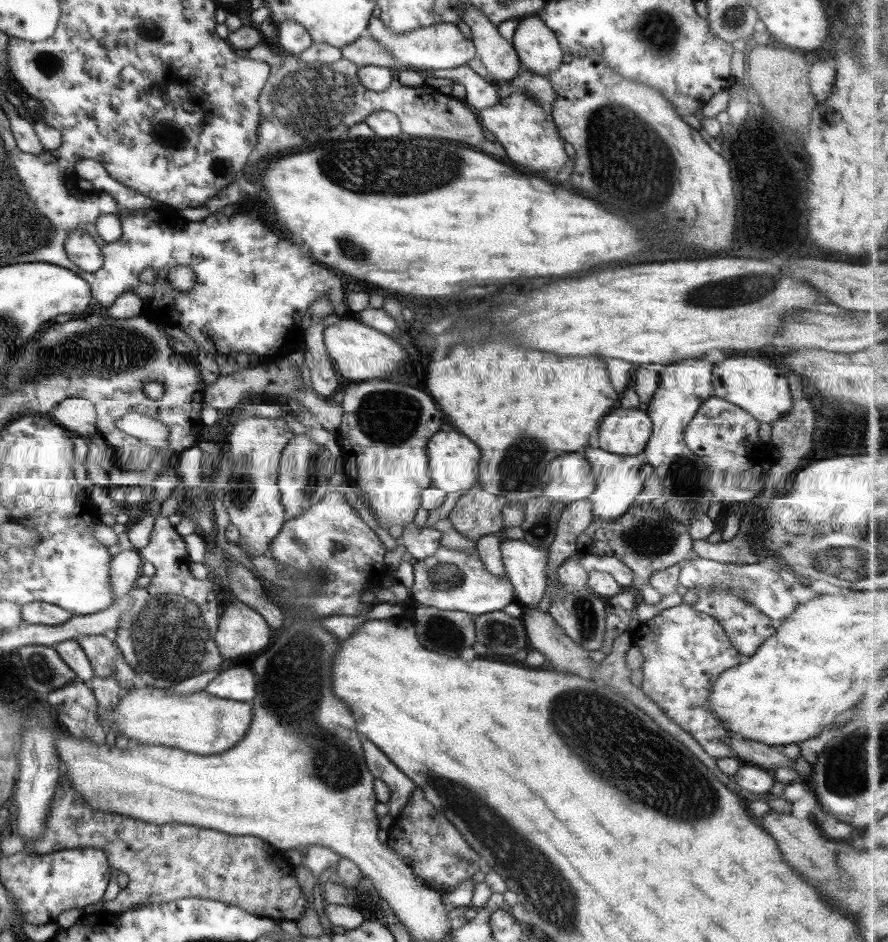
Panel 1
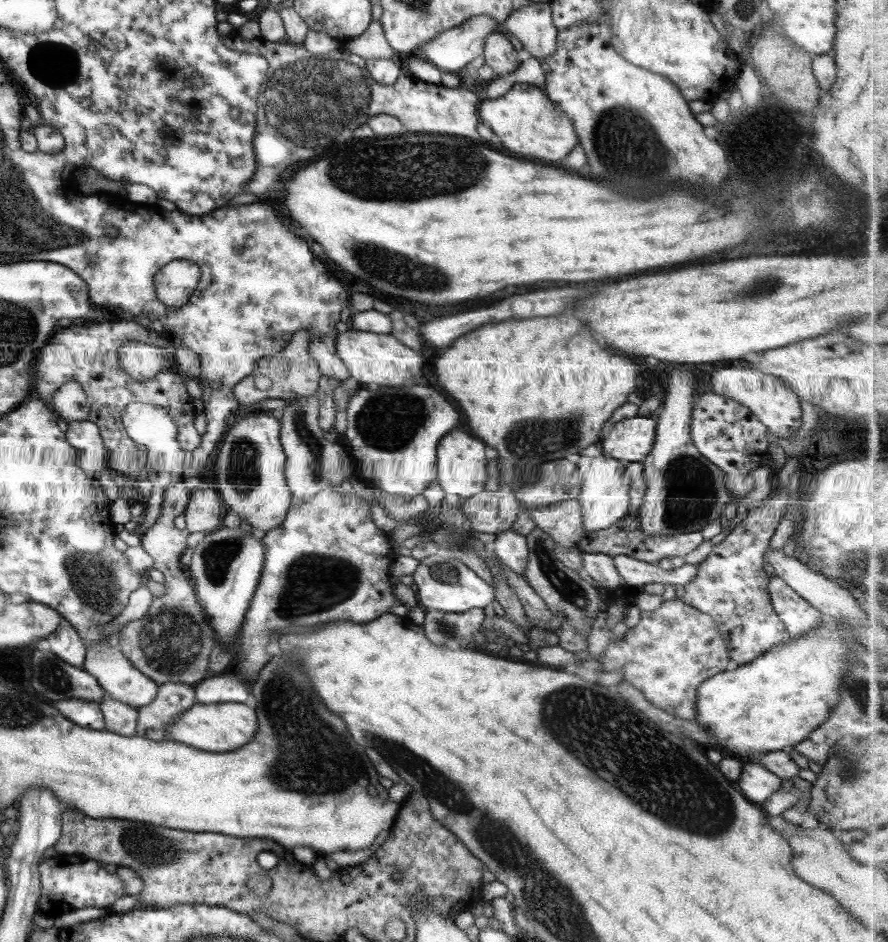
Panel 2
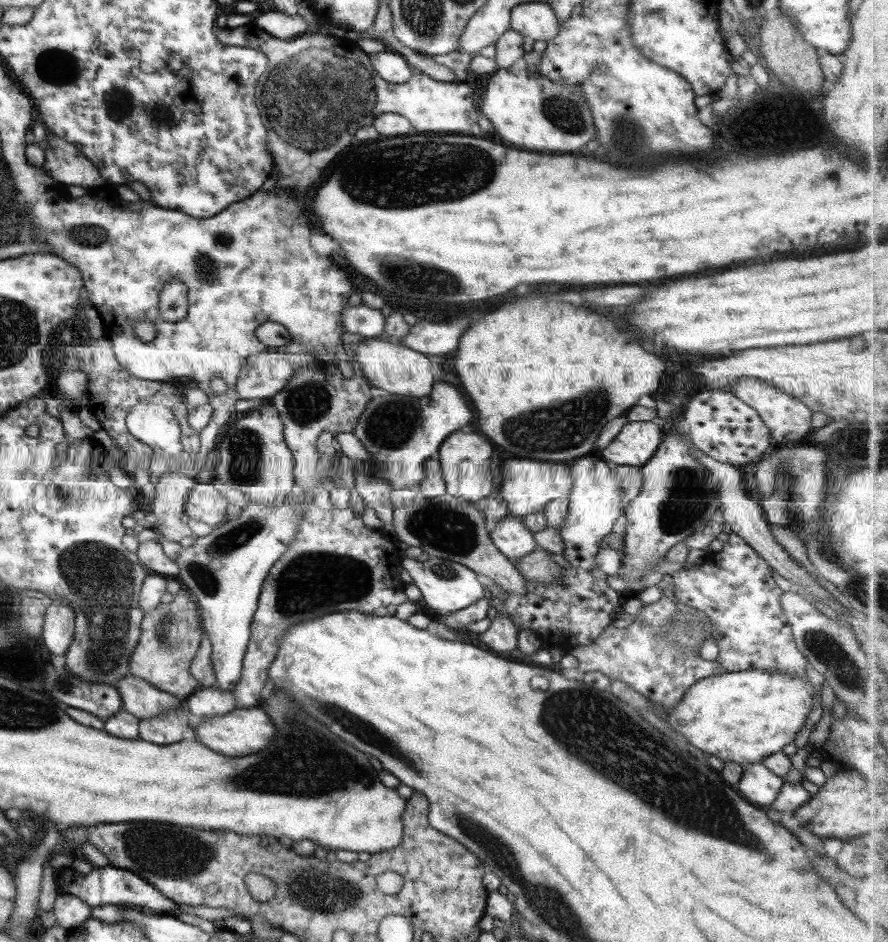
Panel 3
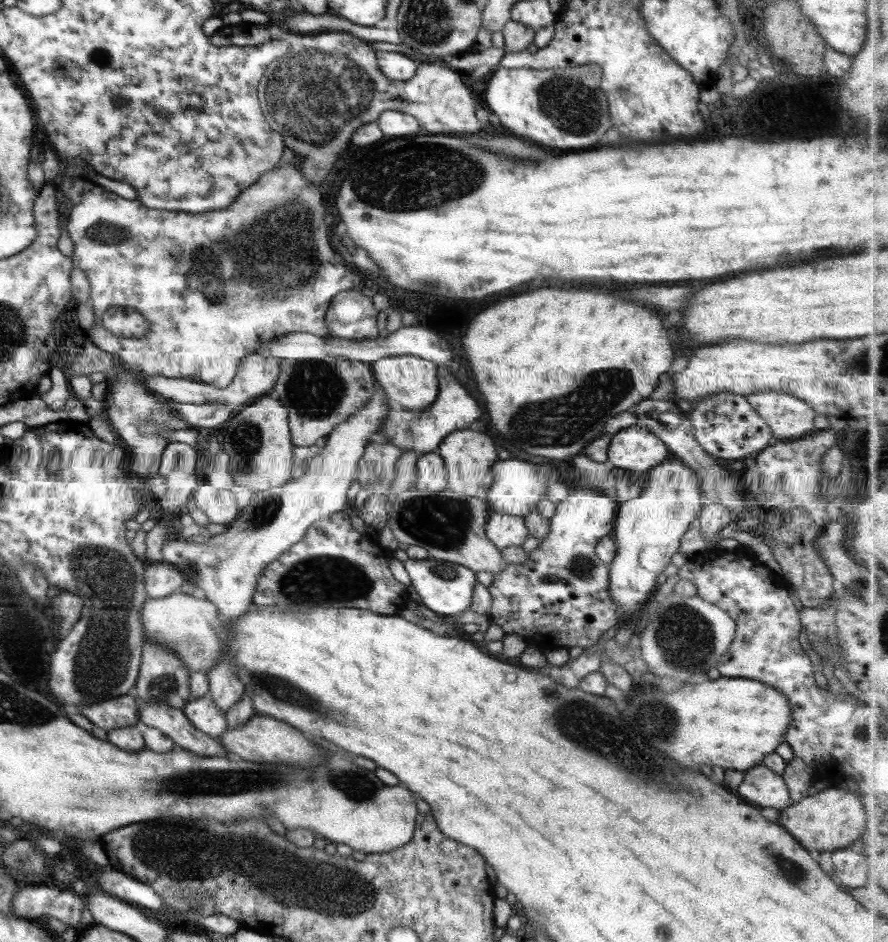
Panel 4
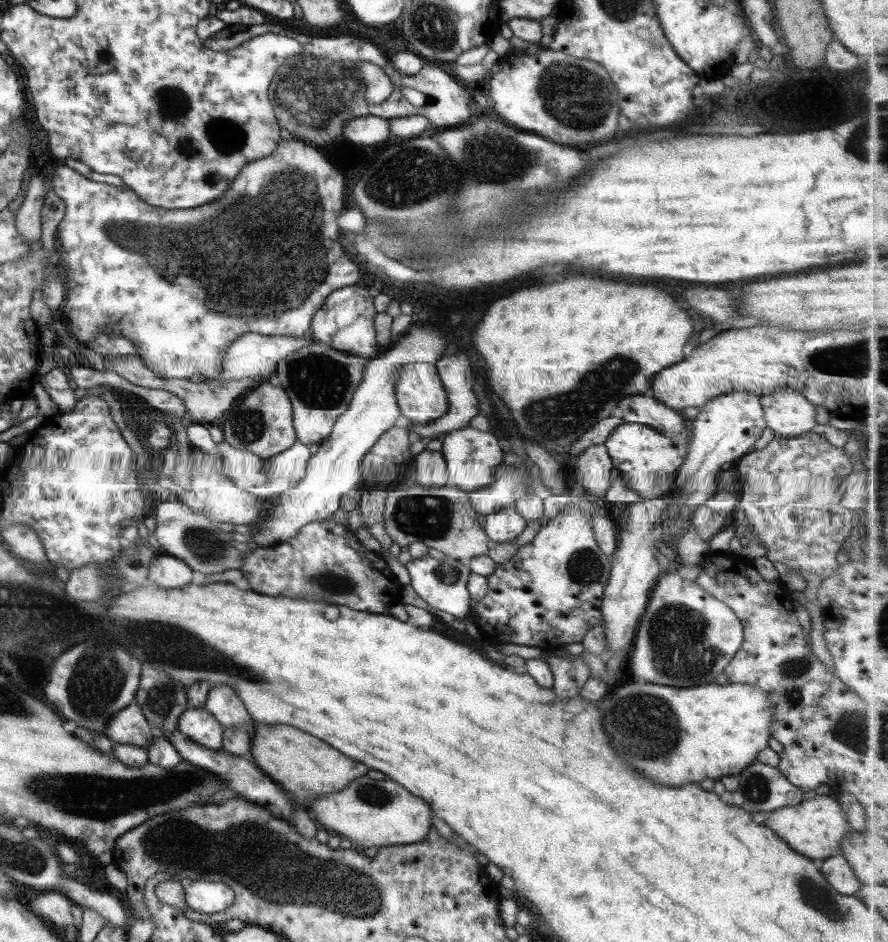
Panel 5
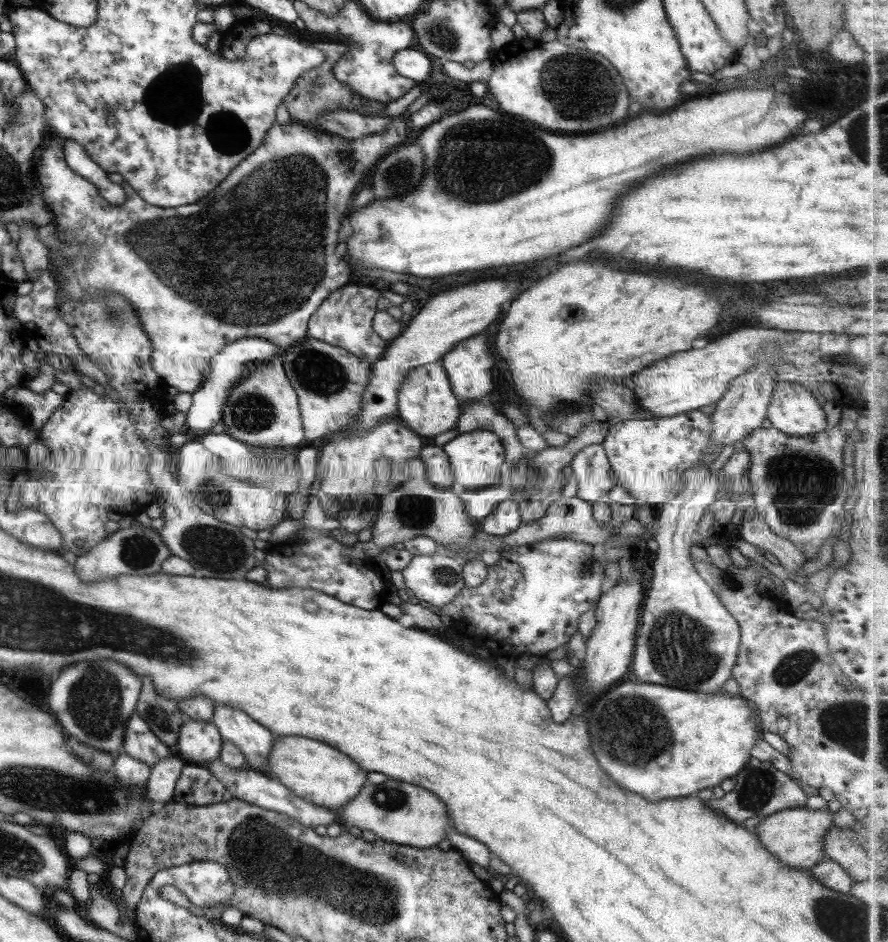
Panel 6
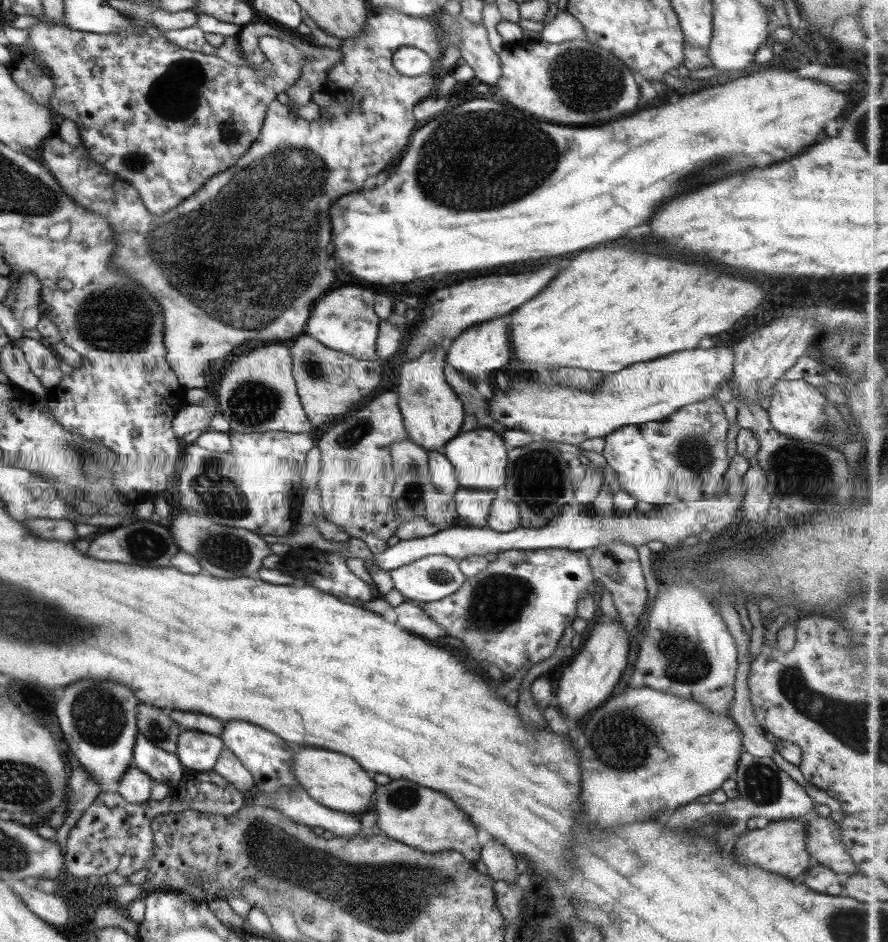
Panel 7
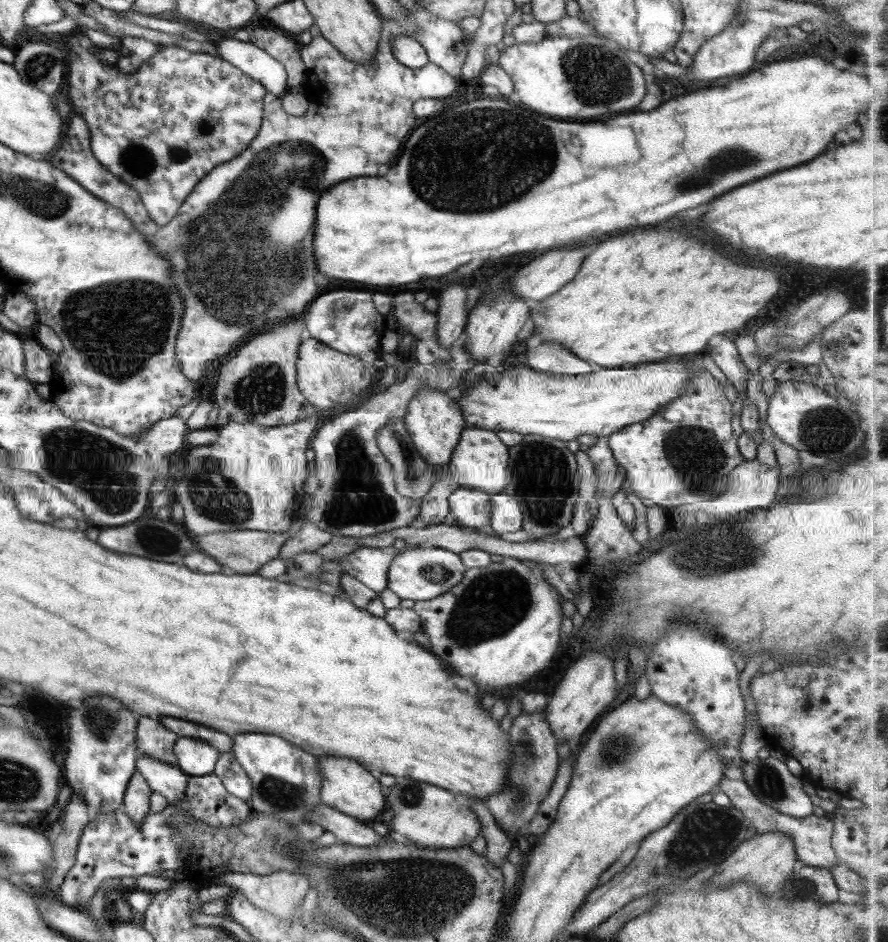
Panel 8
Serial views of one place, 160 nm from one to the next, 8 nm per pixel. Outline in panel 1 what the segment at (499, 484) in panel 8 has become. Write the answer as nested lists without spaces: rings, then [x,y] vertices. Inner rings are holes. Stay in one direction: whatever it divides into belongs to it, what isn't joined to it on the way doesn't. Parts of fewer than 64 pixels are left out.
[[[437,430],[426,443],[429,477],[432,486],[446,493],[466,491],[477,482],[480,449],[464,434]]]

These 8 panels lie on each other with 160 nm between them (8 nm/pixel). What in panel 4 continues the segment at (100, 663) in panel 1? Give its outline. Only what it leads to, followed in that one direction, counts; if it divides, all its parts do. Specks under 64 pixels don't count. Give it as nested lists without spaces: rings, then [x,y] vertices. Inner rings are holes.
[[[142,699],[136,702],[139,720],[146,726],[167,734],[175,742],[176,747],[188,749],[205,757],[232,757],[218,740],[196,728],[192,721],[186,718],[183,709]]]

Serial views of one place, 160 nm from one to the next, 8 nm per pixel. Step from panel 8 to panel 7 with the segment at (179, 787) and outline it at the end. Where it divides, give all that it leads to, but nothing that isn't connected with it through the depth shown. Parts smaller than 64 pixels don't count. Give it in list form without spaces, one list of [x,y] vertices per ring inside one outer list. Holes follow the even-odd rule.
[[[140,732],[134,745],[132,763],[148,774],[152,780],[170,786],[176,786],[186,773],[176,753],[158,748]]]

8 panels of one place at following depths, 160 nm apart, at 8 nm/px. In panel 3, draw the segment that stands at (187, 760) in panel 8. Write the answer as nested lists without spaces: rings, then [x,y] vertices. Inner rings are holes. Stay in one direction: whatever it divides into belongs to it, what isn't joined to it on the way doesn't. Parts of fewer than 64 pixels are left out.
[[[215,687],[199,688],[184,699],[184,702],[194,721],[223,715],[237,708],[236,697],[232,692]]]

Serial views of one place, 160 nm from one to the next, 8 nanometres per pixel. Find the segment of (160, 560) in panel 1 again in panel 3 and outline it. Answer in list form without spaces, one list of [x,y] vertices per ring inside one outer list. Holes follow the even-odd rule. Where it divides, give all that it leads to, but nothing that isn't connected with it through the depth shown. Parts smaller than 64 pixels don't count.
[[[166,472],[160,477],[155,485],[156,495],[153,502],[153,513],[158,519],[154,530],[160,534],[156,542],[163,544],[171,540],[177,543],[182,538],[192,536],[192,530],[181,522],[181,517],[185,514],[188,496],[195,484],[194,477],[181,472]],[[182,585],[168,604],[160,602],[152,612],[143,616],[140,624],[142,634],[129,660],[130,673],[182,700],[201,687],[190,669],[200,648],[204,631],[199,608],[189,593],[186,586]]]

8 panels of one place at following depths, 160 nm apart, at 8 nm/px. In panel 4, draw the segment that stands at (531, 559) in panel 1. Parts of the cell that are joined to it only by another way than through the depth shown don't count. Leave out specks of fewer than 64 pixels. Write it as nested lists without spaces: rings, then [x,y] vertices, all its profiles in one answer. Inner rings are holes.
[[[490,513],[485,527],[487,537],[500,551],[508,547],[522,547],[528,530],[522,517]]]

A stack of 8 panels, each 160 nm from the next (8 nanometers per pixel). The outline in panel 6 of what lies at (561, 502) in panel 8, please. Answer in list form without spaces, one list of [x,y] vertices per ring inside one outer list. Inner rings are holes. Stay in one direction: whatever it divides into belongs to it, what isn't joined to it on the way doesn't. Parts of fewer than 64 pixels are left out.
[[[590,421],[585,425],[584,430],[580,431],[575,437],[570,437],[564,445],[559,447],[549,446],[540,452],[527,453],[522,460],[515,464],[515,470],[518,469],[520,472],[524,470],[529,476],[529,480],[520,489],[513,490],[511,496],[511,499],[518,504],[521,523],[528,525],[540,520],[547,514],[550,504],[554,500],[562,498],[563,488],[567,484],[567,478],[562,473],[562,468],[570,465],[575,454],[585,446],[603,444],[611,425],[604,421]]]

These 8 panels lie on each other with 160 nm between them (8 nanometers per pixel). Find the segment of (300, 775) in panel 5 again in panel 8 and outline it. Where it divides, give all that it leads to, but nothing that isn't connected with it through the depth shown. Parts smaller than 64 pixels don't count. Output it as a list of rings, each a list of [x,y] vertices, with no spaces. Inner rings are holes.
[[[322,758],[318,760],[318,772],[320,772],[321,802],[332,808],[338,809],[340,812],[353,816],[359,821],[375,822],[382,810],[386,808],[384,804],[384,794],[382,794],[382,786],[380,782],[374,778],[377,774],[364,770],[358,762],[354,760],[346,760],[346,758]]]

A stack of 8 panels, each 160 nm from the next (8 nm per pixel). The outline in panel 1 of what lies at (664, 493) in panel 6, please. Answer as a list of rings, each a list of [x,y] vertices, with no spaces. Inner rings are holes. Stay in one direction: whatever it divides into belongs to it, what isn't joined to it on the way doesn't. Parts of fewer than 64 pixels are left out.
[[[615,407],[599,424],[598,446],[615,455],[642,454],[652,432],[647,411]]]

